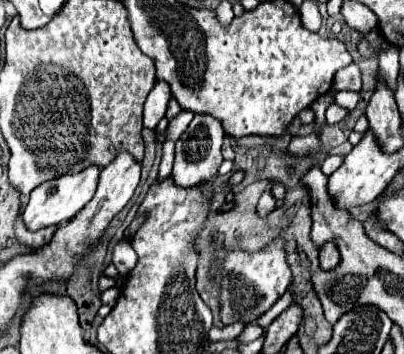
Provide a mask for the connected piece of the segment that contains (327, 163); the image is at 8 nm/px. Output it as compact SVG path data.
M329 155L321 164L321 169L326 176L330 176L343 163L344 158L339 155Z

